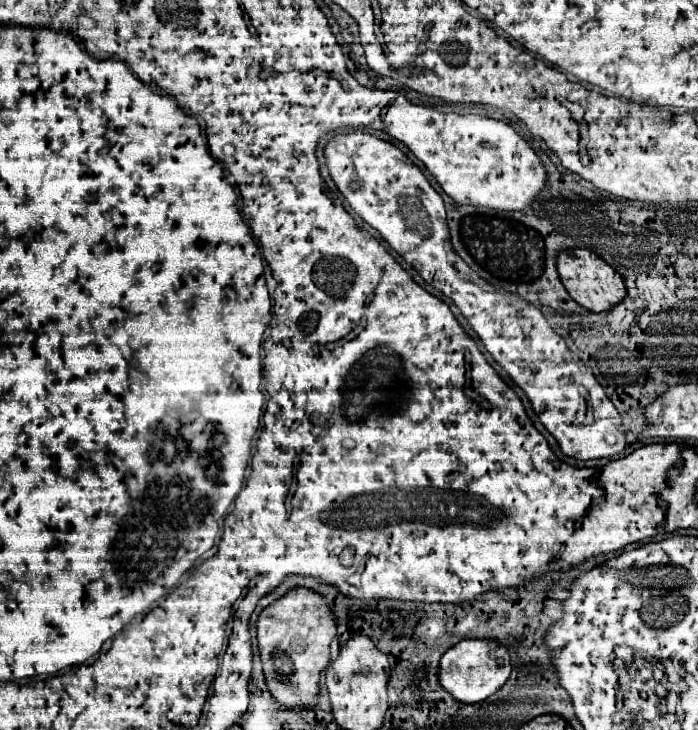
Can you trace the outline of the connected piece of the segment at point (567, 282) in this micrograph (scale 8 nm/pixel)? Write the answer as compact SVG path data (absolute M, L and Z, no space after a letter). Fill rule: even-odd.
M563 250L557 258L557 270L561 276L561 282L569 296L583 308L591 312L603 312L619 302L625 300L627 288L623 276L619 276L609 264L605 264L597 254L589 250Z

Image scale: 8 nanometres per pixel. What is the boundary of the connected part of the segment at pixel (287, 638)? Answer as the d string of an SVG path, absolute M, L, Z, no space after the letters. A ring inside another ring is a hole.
M293 588L263 608L257 620L257 642L263 672L271 694L283 708L305 708L317 704L319 674L329 664L329 646L337 634L335 616L323 604L319 592L309 588Z

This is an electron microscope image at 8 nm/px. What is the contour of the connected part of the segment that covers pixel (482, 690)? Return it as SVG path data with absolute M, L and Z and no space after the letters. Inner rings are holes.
M467 638L449 648L439 662L439 682L455 696L455 700L465 704L475 704L497 692L511 674L511 658L507 646L497 640L477 640Z

